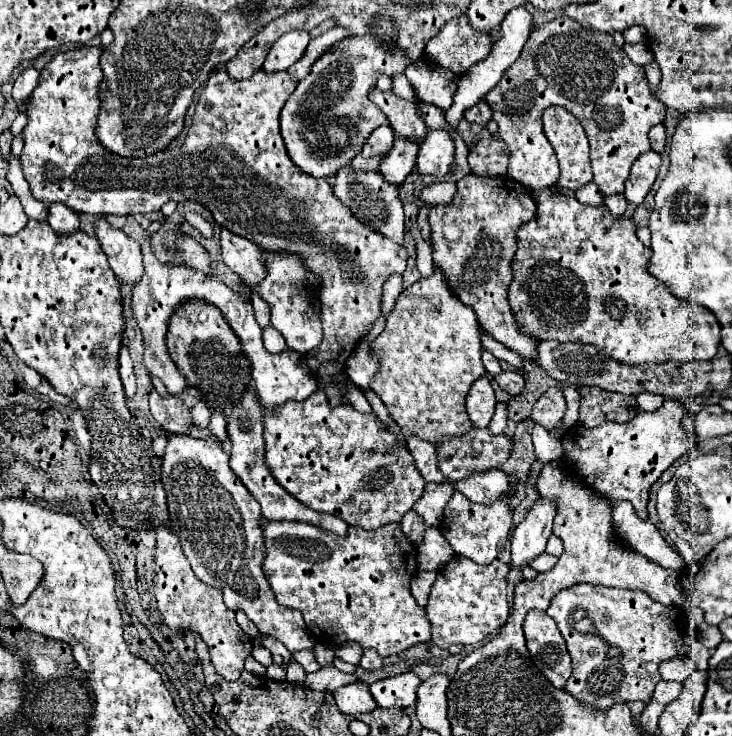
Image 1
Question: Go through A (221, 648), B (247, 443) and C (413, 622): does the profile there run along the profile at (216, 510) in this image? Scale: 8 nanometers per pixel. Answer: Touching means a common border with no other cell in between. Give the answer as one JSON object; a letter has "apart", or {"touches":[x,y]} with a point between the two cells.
{"A":{"touches":[197,576]},"B":{"touches":[243,484]},"C":{"touches":[273,591]}}

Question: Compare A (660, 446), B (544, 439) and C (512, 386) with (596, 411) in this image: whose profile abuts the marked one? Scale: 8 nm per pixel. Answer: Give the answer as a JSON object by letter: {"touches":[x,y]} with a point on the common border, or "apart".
{"A":{"touches":[606,422]},"B":"apart","C":"apart"}

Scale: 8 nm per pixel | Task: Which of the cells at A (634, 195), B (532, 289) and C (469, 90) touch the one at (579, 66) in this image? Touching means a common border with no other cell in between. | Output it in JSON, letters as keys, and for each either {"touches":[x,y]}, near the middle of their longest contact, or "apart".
{"A":{"touches":[631,167]},"B":{"touches":[541,188]},"C":{"touches":[507,67]}}

